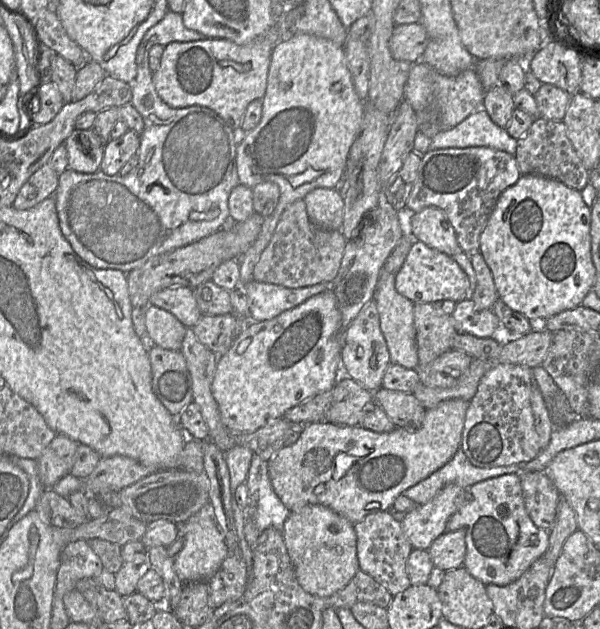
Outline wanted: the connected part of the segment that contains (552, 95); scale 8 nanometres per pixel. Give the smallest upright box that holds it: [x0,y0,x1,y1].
[534,83,571,121]

